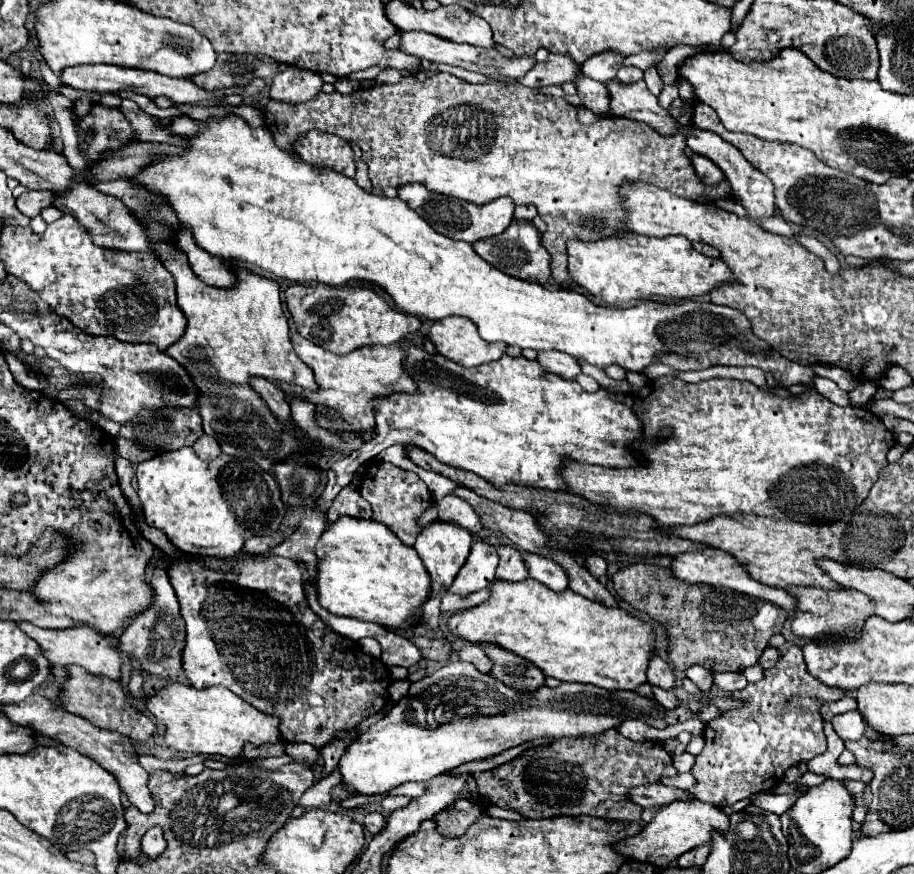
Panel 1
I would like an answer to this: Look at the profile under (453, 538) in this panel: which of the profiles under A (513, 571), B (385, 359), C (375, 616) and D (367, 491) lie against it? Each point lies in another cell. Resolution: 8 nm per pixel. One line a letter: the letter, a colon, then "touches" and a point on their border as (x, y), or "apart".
A: apart
B: apart
C: touches (424, 567)
D: touches (417, 535)

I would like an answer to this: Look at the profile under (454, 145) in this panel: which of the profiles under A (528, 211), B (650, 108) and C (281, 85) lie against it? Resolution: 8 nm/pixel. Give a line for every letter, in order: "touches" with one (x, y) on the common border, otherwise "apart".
A: touches (531, 204)
B: touches (647, 124)
C: touches (294, 101)

